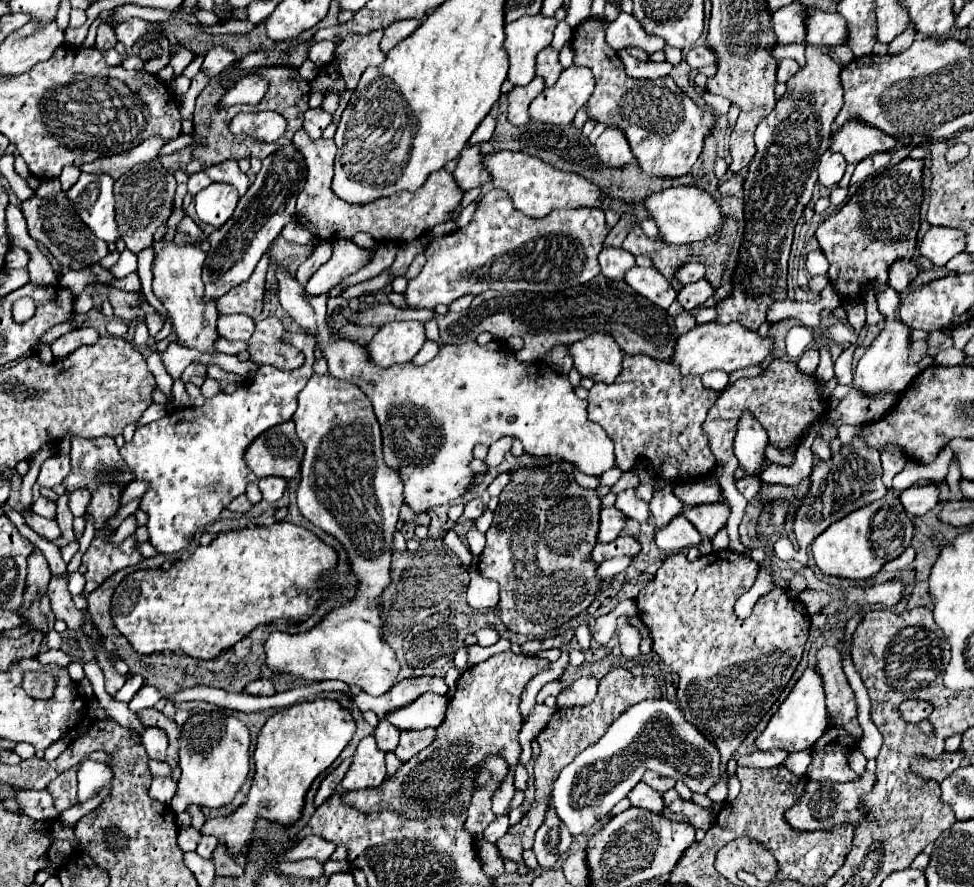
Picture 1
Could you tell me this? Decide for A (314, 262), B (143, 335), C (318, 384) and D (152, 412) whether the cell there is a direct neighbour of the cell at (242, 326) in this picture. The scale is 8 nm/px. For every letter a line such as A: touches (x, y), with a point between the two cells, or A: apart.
A: apart
B: apart
C: apart
D: apart

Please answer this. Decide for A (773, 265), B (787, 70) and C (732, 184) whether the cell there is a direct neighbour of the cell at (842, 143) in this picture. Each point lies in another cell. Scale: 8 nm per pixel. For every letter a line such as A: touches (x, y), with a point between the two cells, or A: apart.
A: touches (830, 138)
B: apart
C: apart

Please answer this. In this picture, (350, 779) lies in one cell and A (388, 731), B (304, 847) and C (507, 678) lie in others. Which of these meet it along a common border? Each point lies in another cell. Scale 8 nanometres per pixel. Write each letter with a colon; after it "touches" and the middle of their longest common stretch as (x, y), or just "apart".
A: touches (377, 745)
B: apart
C: touches (365, 787)

